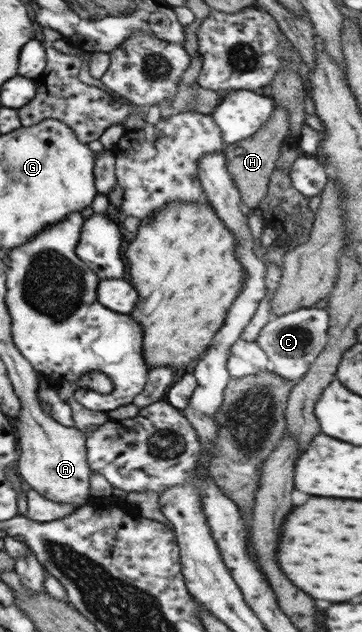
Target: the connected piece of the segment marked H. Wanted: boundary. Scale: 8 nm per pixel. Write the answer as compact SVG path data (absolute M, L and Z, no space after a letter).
M274 109L268 123L264 123L256 134L243 141L227 144L224 149L226 156L226 169L233 177L234 183L239 189L241 199L246 205L254 210L263 197L268 193L269 181L276 168L276 161L279 159L280 147L290 132L288 125L288 113L284 109Z

